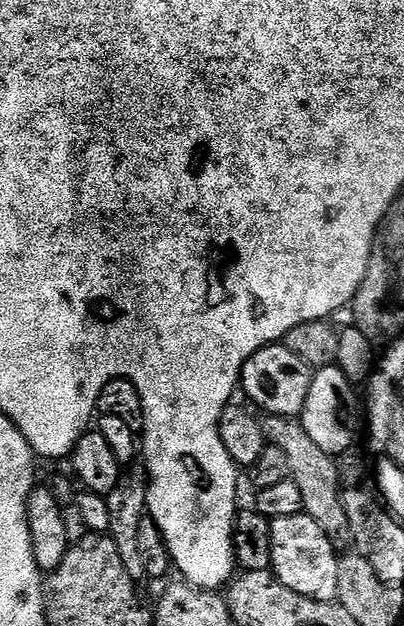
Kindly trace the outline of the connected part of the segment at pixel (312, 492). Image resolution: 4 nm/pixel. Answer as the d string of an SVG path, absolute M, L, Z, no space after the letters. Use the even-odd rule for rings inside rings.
M267 415L261 423L264 440L270 446L281 449L287 462L286 474L292 483L297 485L301 493L303 511L323 531L324 536L332 537L340 530L344 530L345 523L341 518L341 491L335 478L335 461L326 455L305 433L303 424L298 418L286 415Z

